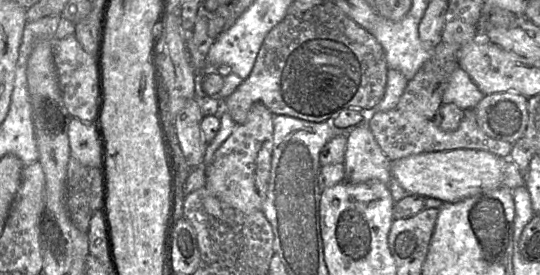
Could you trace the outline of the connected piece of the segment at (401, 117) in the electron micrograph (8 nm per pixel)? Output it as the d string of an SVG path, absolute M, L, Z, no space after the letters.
M392 109L386 112L376 112L370 118L368 125L381 151L390 162L410 155L424 152L450 151L469 149L489 152L500 158L509 159L512 143L495 140L488 137L479 127L472 109L463 110L459 127L451 132L439 129L433 119L425 119L414 113Z

